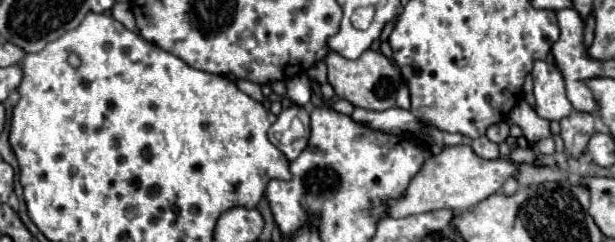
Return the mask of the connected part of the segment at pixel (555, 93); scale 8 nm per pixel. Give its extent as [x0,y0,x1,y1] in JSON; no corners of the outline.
[532,61,572,121]

